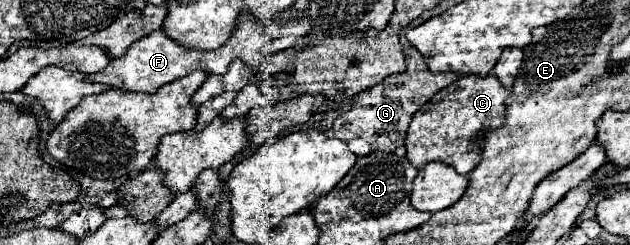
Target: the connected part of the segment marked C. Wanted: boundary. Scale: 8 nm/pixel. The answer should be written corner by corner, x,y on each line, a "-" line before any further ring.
465,75
439,91
431,101
431,111
423,111
421,107
409,125
405,147
411,165
423,169
427,163
439,161
453,167
461,175
469,175
481,161
483,133
503,125
507,111
505,99
509,95
511,93
499,83
495,75

